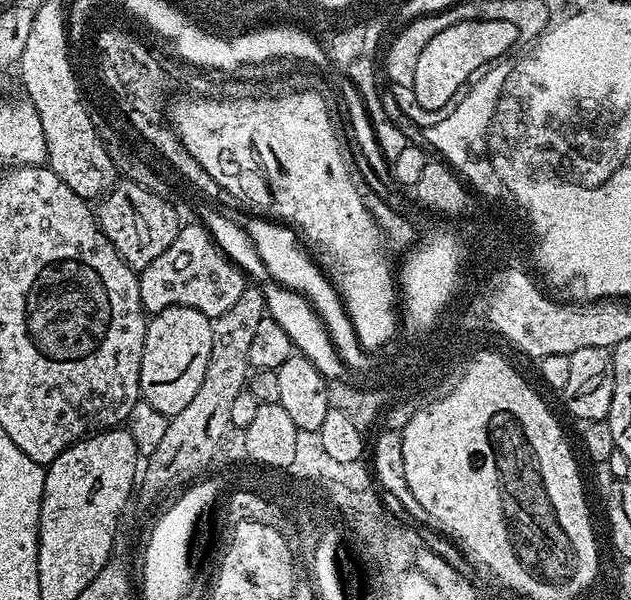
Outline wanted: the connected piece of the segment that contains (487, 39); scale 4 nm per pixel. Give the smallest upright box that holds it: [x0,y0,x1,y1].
[410,21,518,112]

